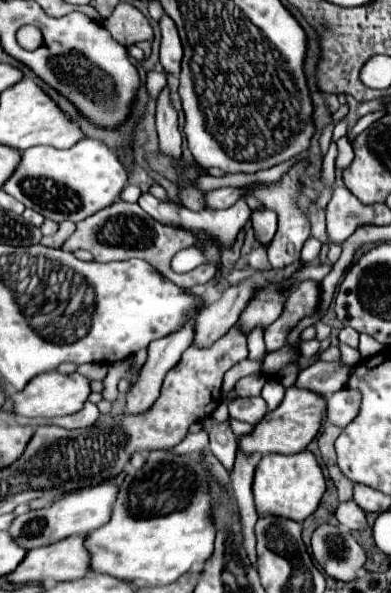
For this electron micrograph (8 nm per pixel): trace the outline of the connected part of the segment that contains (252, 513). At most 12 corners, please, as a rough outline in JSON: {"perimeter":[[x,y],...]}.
{"perimeter":[[238,453],[230,473],[244,525],[246,553],[256,565],[258,521],[252,479],[260,455]]}

